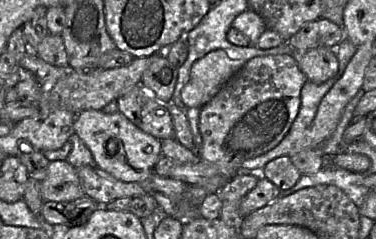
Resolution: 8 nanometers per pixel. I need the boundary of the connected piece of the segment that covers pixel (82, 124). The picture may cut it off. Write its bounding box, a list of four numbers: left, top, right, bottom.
[73,110,162,183]

